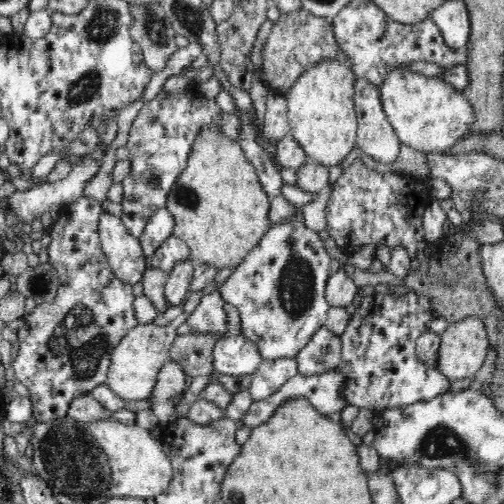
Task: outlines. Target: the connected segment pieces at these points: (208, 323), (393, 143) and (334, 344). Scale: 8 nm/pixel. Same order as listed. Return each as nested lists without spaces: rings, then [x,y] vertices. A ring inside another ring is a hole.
[[[220,291],[201,296],[199,304],[186,320],[194,329],[194,333],[210,332],[225,336],[230,333],[226,324],[224,302]]]
[[[358,79],[353,99],[357,114],[355,147],[372,156],[376,162],[394,162],[401,143],[384,113],[378,87],[367,79]]]
[[[320,327],[295,356],[298,372],[314,375],[337,368],[341,358],[341,340],[337,334]]]

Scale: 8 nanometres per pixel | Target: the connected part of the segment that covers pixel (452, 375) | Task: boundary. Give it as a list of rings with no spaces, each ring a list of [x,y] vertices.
[[[480,317],[449,323],[440,334],[439,366],[451,382],[475,376],[490,349],[487,327]]]

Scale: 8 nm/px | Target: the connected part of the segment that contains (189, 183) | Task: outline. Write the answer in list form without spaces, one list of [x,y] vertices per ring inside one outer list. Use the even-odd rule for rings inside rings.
[[[212,124],[204,125],[200,129],[200,134],[196,136],[192,146],[192,152],[187,158],[187,165],[185,169],[181,171],[173,182],[172,188],[169,190],[167,201],[165,206],[169,210],[169,213],[174,217],[173,235],[181,238],[188,248],[190,249],[191,260],[198,263],[212,263],[219,269],[228,267],[234,270],[242,261],[243,258],[260,242],[260,239],[268,232],[268,229],[273,226],[268,218],[269,213],[269,196],[266,191],[262,188],[259,181],[259,176],[257,175],[255,166],[248,161],[243,149],[240,147],[239,142],[234,142],[224,134],[224,131],[220,127],[214,127]]]

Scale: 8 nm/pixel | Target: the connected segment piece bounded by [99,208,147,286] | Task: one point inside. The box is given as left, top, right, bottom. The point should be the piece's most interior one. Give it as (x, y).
(124, 253)

